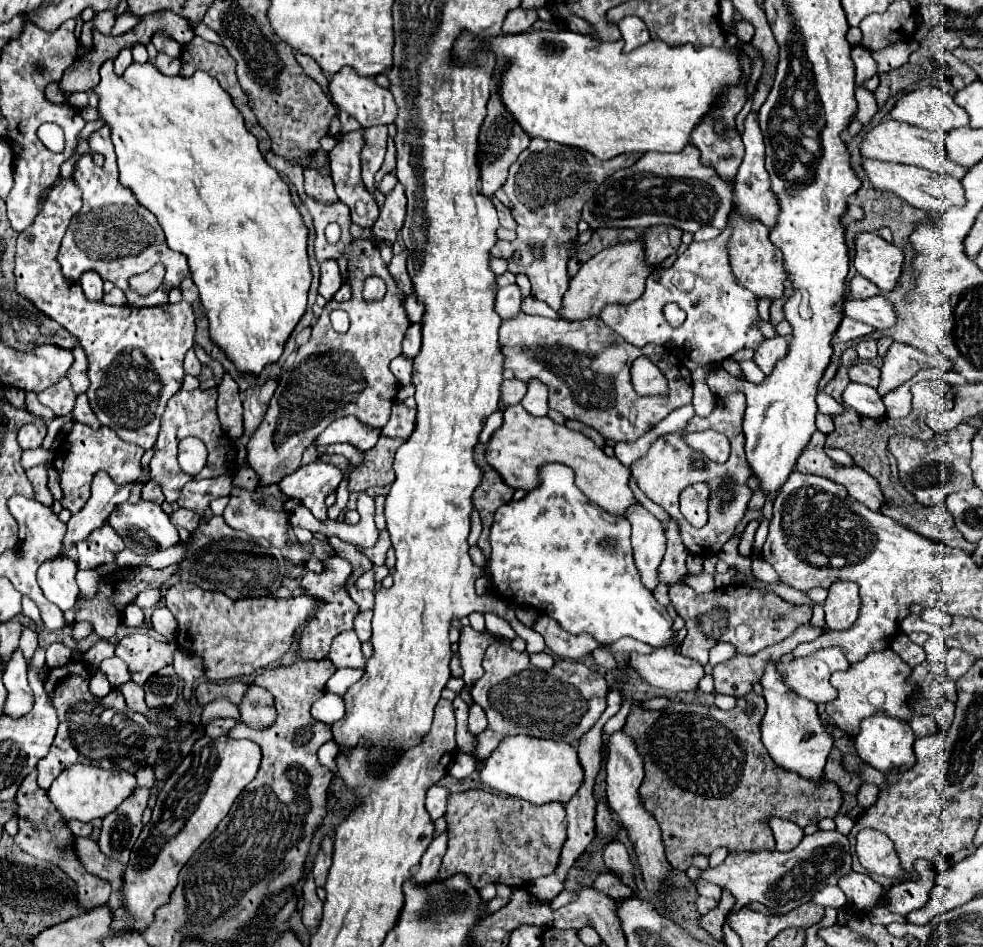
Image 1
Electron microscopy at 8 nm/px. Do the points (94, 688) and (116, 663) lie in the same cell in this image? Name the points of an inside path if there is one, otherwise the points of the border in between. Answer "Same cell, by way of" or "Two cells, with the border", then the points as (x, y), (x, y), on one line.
Two cells, with the border (98, 671), (101, 671), (107, 677), (107, 680), (111, 683), (111, 686), (113, 688)

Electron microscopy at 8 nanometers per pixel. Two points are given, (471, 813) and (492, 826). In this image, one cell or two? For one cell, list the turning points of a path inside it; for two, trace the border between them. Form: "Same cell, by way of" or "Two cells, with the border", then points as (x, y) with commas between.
Same cell, by way of (481, 820)

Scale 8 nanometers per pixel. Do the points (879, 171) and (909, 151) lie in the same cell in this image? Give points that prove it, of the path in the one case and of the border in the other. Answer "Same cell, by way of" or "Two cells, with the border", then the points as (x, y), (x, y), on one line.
Two cells, with the border (863, 157), (891, 164), (918, 166), (919, 168), (925, 168), (925, 170), (932, 170), (935, 174), (947, 174), (947, 176), (960, 179)

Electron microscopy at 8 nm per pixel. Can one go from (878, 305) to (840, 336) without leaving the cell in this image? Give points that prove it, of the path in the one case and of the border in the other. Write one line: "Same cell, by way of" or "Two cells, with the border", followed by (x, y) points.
Two cells, with the border (844, 315), (850, 316), (855, 320), (860, 320), (861, 322), (865, 322), (865, 324), (871, 325), (873, 326), (873, 328), (876, 329)

